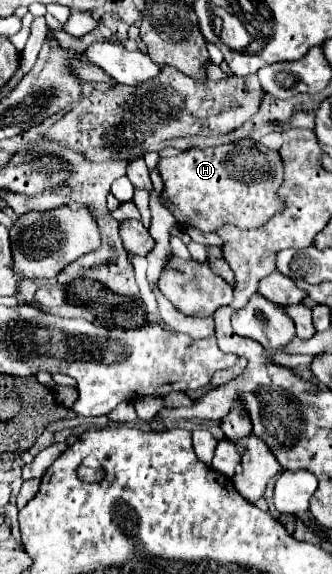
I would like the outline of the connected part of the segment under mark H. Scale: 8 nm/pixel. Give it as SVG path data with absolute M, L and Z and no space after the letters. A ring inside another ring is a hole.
M241 140L237 144L225 144L207 150L187 150L175 158L163 158L159 162L159 170L165 184L163 200L167 206L171 206L173 216L179 218L179 224L187 218L203 232L215 232L227 222L243 230L257 228L263 226L277 210L281 210L281 200L277 198L277 188L283 182L281 158L277 152L261 144L253 144L251 140Z

